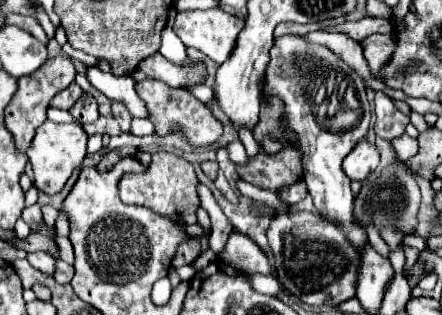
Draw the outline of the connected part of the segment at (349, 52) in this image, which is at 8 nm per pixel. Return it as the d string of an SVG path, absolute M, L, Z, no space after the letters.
M310 32L306 34L306 38L310 42L318 42L318 44L324 44L324 46L330 46L330 50L344 58L346 64L350 64L354 70L358 70L358 74L364 78L364 82L374 88L374 92L378 90L386 90L386 86L378 80L374 80L370 76L370 68L368 68L368 62L364 58L364 52L362 52L362 46L360 42L348 38L346 34L338 34L338 32Z

